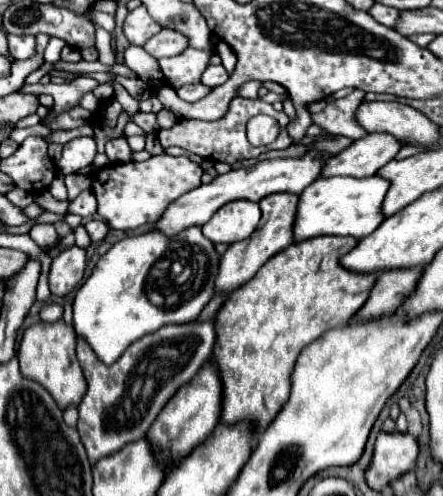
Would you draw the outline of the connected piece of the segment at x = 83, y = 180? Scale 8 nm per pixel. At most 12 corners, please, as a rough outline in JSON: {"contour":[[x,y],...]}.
{"contour":[[88,174],[64,176],[68,200],[74,200],[80,192],[90,190]]}

